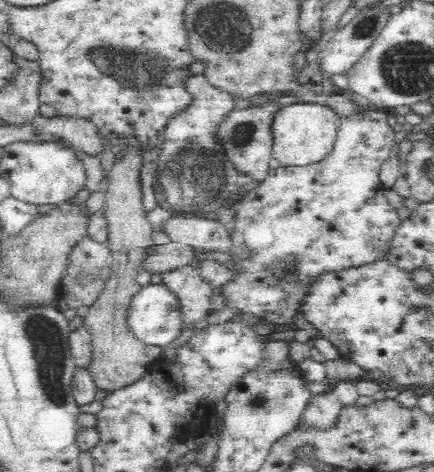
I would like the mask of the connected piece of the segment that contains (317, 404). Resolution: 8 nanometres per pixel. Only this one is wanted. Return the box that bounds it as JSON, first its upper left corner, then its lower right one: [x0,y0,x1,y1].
[299,389,345,428]

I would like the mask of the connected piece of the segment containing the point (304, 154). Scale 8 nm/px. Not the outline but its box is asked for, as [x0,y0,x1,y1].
[272,103,340,166]

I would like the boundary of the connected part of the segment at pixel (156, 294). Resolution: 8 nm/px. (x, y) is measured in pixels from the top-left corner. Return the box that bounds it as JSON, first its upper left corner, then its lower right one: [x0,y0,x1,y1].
[125,284,182,346]

